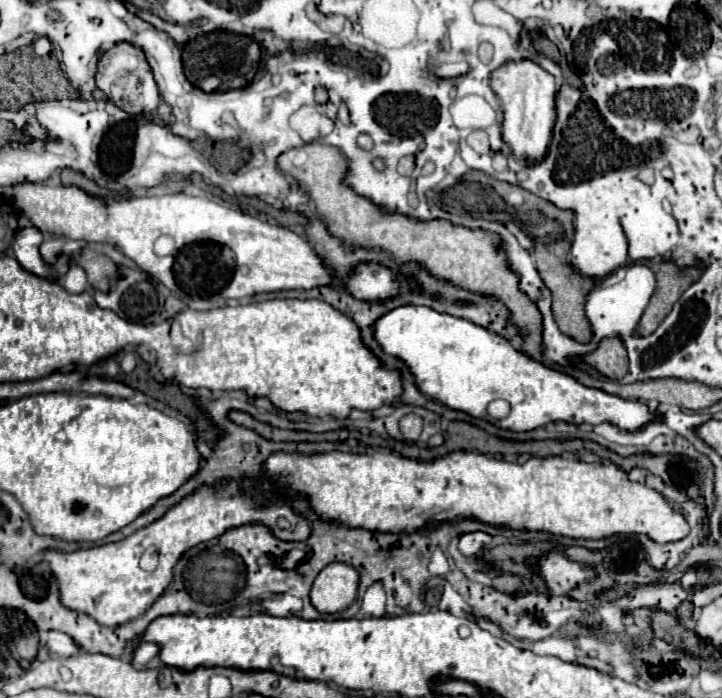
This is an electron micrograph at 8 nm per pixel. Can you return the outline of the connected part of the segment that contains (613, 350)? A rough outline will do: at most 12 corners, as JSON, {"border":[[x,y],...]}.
{"border":[[618,338],[602,342],[584,358],[612,380],[628,370],[628,356]]}

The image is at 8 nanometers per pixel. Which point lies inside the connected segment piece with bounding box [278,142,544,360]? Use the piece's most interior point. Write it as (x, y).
(476, 260)

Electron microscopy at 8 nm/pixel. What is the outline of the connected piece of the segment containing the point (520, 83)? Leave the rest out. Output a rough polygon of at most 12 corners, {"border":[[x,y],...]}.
{"border":[[530,60],[492,74],[504,140],[542,160],[556,120],[554,78]]}

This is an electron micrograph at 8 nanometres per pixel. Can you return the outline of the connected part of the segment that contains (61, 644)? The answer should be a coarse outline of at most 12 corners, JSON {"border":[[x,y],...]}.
{"border":[[50,632],[46,644],[58,656],[80,652],[64,632]]}

